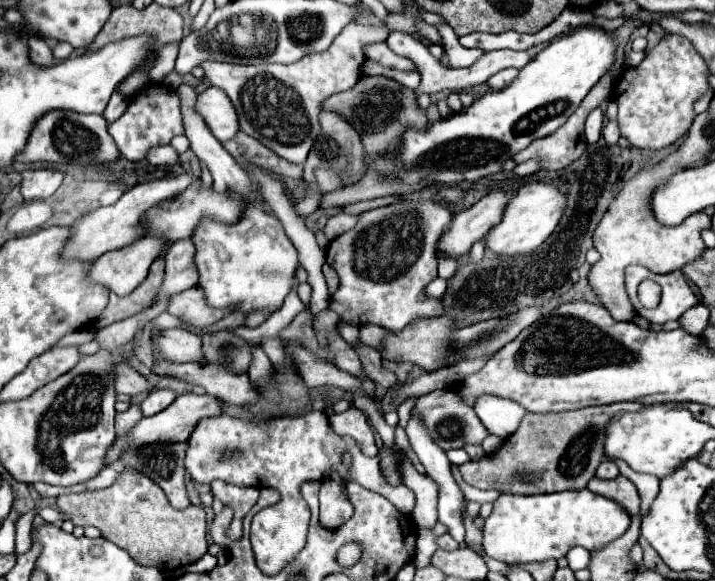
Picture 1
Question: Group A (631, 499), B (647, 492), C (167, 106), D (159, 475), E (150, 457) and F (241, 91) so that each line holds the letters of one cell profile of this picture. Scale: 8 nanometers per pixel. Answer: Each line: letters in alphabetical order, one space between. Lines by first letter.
A
B
C
D E
F

